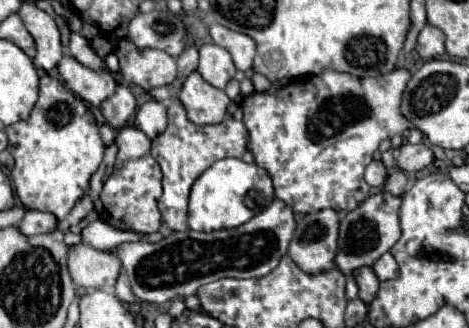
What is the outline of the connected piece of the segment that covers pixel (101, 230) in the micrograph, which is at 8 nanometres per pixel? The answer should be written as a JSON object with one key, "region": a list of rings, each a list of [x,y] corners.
{"region":[[[96,220],[88,228],[82,230],[82,242],[88,242],[90,246],[94,246],[98,250],[108,250],[108,252],[114,252],[114,248],[122,242],[134,242],[134,240],[142,240],[142,238],[144,238],[142,234],[116,230],[102,220]]]}

